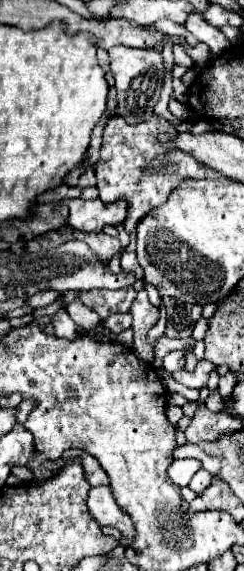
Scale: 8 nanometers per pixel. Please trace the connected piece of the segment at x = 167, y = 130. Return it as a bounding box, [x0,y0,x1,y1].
[94,115,226,279]

